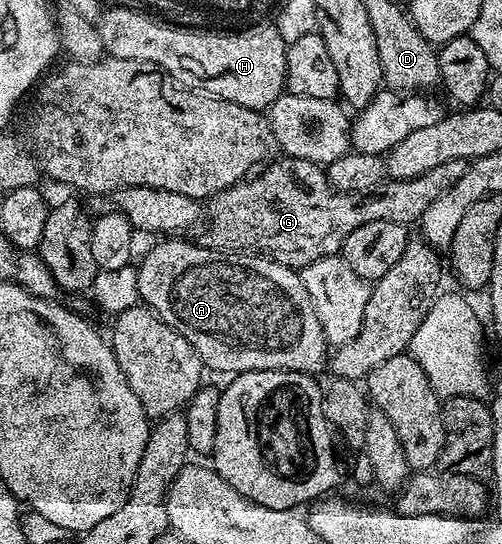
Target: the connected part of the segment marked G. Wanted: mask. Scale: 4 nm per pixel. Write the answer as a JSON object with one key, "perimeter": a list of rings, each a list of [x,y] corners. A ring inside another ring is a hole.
{"perimeter":[[[287,156],[280,157],[279,162],[271,161],[261,172],[255,173],[253,176],[247,177],[241,182],[237,182],[234,186],[229,186],[226,190],[221,190],[219,194],[215,194],[208,202],[208,222],[210,218],[210,231],[204,238],[205,245],[212,250],[229,250],[231,252],[253,252],[259,256],[271,258],[274,262],[279,262],[291,268],[301,268],[312,264],[316,260],[326,258],[329,254],[338,254],[341,251],[344,240],[348,240],[348,236],[352,236],[352,232],[356,232],[356,228],[360,228],[369,222],[401,222],[403,224],[417,223],[422,217],[422,213],[428,208],[428,204],[432,204],[432,200],[437,200],[439,196],[444,196],[444,192],[448,192],[448,188],[452,188],[452,184],[456,184],[456,180],[460,180],[460,176],[464,176],[468,162],[467,159],[457,158],[456,160],[447,160],[445,164],[439,164],[436,168],[432,168],[428,172],[424,172],[415,178],[399,178],[390,180],[381,188],[373,191],[369,196],[360,194],[344,194],[334,189],[326,179],[326,171],[321,165],[312,160],[298,159]]]}

